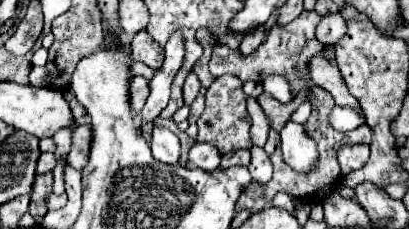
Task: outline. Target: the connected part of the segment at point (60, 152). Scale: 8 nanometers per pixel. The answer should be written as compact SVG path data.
M61 129L55 135L53 140L56 144L56 161L58 162L63 156L67 156L72 146L72 133L69 129Z

